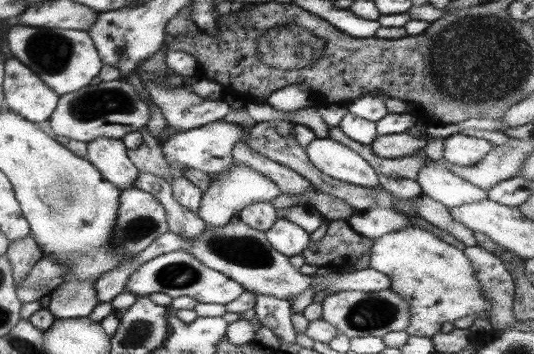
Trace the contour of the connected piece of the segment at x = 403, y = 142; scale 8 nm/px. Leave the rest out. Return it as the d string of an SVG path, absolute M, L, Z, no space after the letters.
M410 132L378 135L371 144L373 153L383 159L395 159L413 154L427 145L427 137L419 139Z

